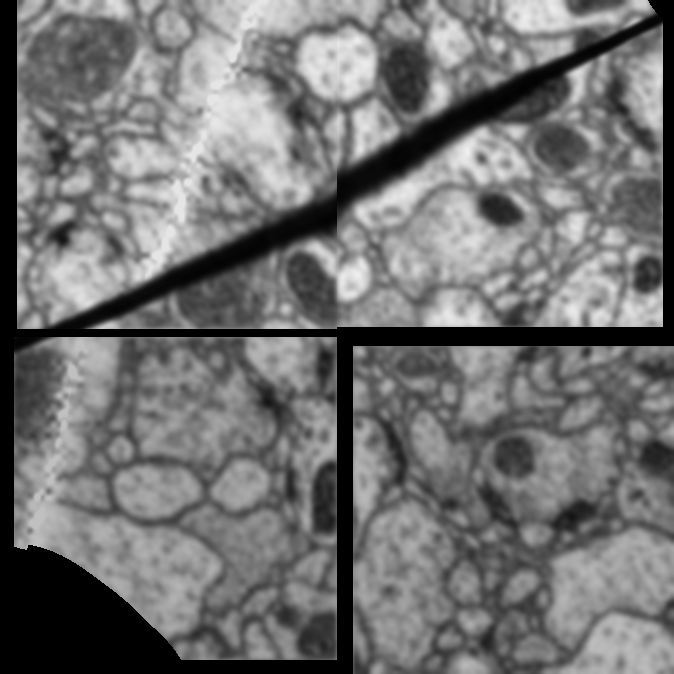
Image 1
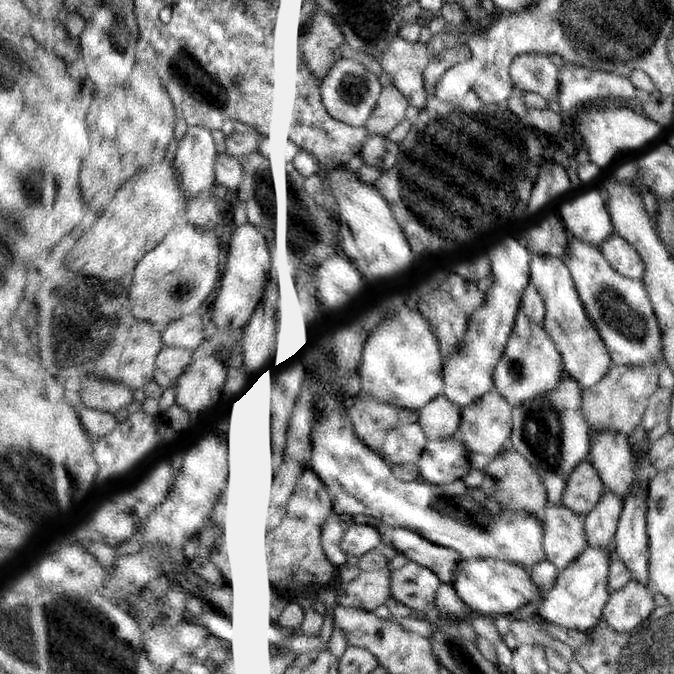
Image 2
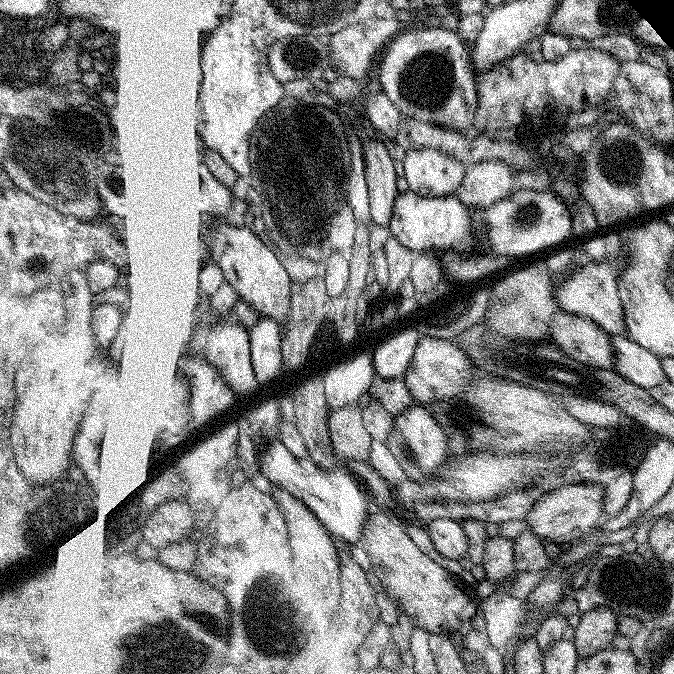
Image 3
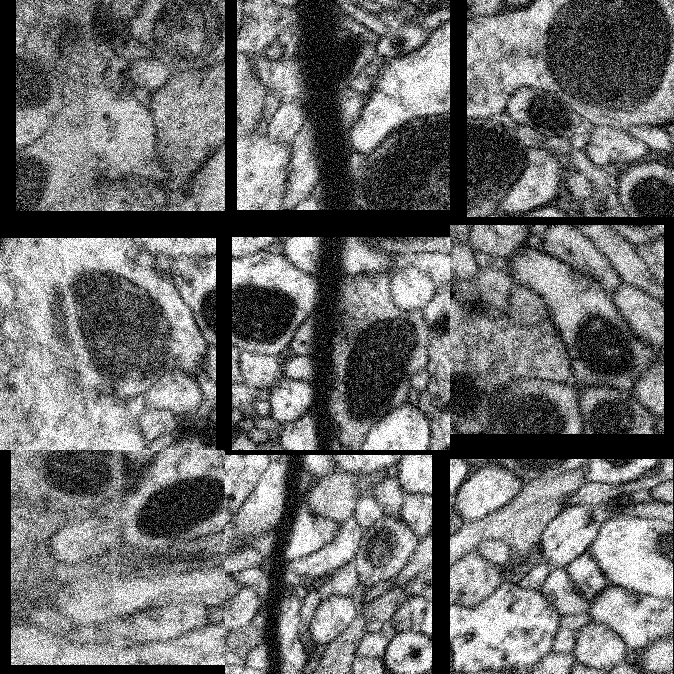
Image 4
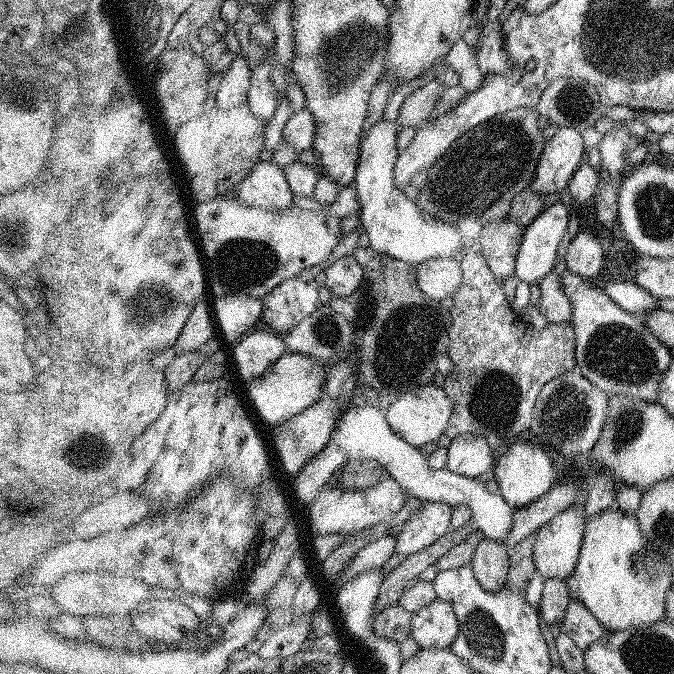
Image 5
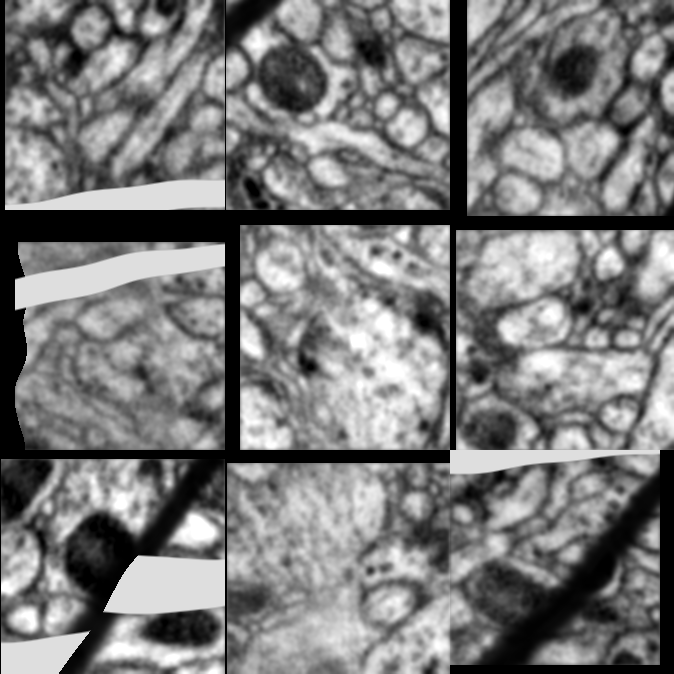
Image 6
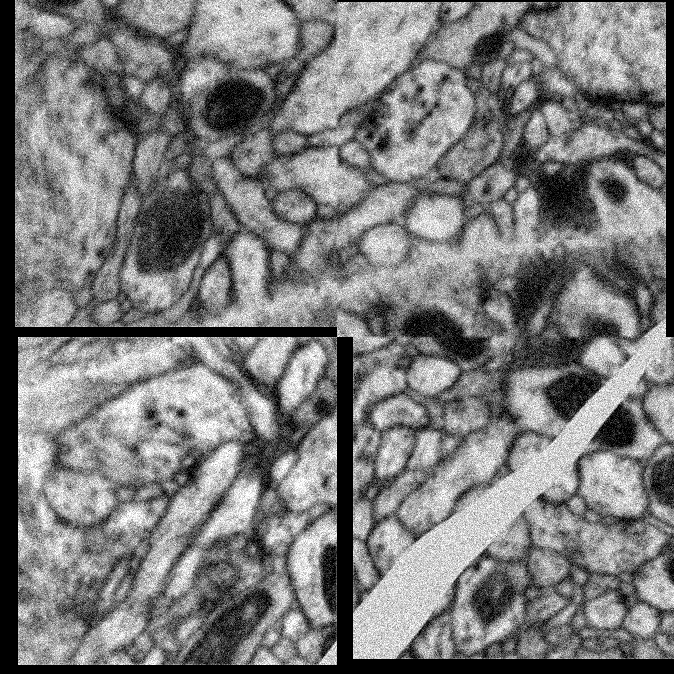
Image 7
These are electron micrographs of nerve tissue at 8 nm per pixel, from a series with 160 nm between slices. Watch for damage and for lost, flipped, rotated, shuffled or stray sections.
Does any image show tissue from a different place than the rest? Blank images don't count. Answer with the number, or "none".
1

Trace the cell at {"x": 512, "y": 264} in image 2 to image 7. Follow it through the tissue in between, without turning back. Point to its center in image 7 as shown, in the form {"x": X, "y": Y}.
{"x": 433, "y": 374}

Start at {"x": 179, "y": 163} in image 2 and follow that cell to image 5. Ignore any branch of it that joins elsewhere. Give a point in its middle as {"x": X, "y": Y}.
{"x": 236, "y": 83}

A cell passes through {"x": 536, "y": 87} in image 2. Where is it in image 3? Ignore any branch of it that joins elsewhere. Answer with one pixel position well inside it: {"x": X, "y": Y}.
{"x": 299, "y": 56}

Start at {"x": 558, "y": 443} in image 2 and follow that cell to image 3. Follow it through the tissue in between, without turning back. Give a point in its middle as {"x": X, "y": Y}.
{"x": 539, "y": 364}

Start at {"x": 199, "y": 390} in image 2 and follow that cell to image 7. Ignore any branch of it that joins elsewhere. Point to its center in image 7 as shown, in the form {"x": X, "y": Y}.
{"x": 217, "y": 287}

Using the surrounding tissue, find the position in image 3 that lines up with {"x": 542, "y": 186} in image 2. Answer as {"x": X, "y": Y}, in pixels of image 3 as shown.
{"x": 354, "y": 153}

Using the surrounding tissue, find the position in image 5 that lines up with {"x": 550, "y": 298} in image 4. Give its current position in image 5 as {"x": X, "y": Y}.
{"x": 563, "y": 305}

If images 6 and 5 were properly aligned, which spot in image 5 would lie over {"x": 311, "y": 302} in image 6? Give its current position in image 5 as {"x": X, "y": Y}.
{"x": 50, "y": 206}

